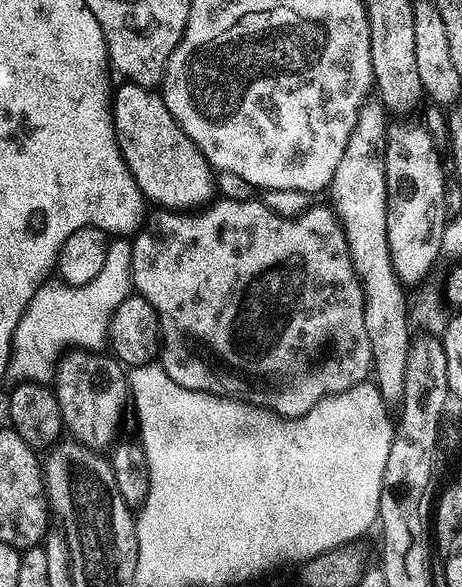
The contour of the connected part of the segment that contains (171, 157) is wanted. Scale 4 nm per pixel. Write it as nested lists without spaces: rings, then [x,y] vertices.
[[[123,83],[123,86],[113,93],[111,102],[111,119],[115,122],[115,138],[119,144],[121,155],[127,161],[129,171],[148,202],[156,201],[156,206],[176,211],[191,211],[203,207],[216,196],[217,177],[205,155],[181,131],[181,127],[169,115],[169,107],[165,107],[162,96],[155,89],[146,89],[140,85]]]

